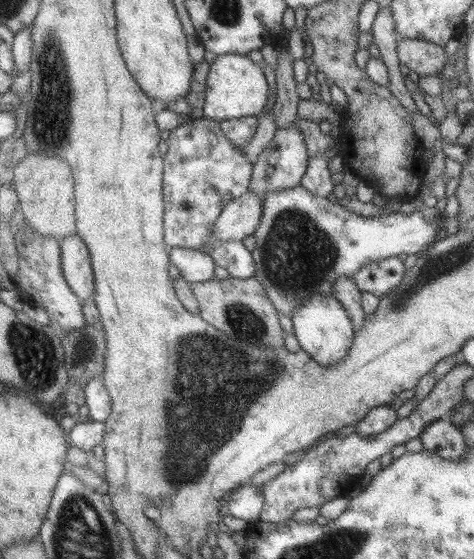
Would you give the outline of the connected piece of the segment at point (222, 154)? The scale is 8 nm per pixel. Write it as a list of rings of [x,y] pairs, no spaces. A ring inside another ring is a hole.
[[[191,118],[188,122],[183,123],[176,126],[174,129],[169,131],[169,138],[166,140],[168,146],[168,152],[163,156],[163,176],[162,176],[162,195],[163,195],[163,240],[164,243],[168,246],[168,248],[179,247],[182,249],[195,249],[206,252],[212,259],[215,265],[218,267],[223,267],[226,269],[228,275],[230,277],[238,278],[238,279],[248,279],[249,277],[253,277],[253,273],[255,270],[255,265],[251,256],[251,252],[248,251],[244,247],[244,244],[240,241],[220,241],[219,239],[215,239],[213,235],[211,235],[211,227],[213,221],[218,217],[220,210],[233,199],[236,199],[238,196],[247,192],[247,187],[250,181],[251,171],[253,165],[246,160],[246,156],[243,155],[241,148],[232,145],[230,141],[228,141],[222,130],[219,128],[219,122],[208,119],[208,118]]]

